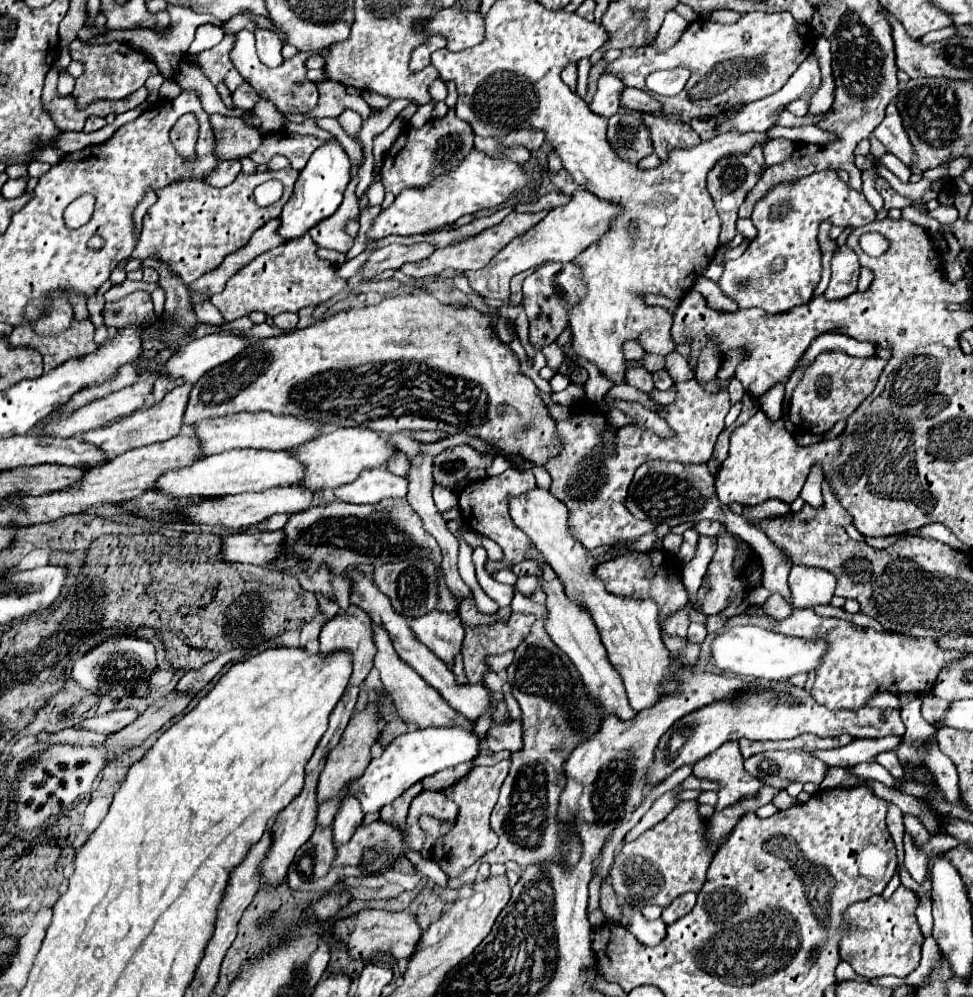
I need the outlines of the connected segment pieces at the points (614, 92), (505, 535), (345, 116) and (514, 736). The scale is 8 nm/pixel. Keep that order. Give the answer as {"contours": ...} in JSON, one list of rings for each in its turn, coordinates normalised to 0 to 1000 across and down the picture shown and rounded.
{"contours":[[[[619,73],[615,79],[615,91],[606,103],[606,109],[619,117],[629,117],[635,111],[635,95],[639,95],[641,83],[627,73]]],[[[528,470],[528,474],[516,474],[516,476],[510,476],[506,480],[495,480],[495,482],[485,482],[483,486],[479,486],[475,492],[473,492],[473,513],[475,513],[475,521],[477,525],[491,533],[493,537],[510,543],[514,549],[516,549],[516,555],[518,559],[514,563],[499,563],[499,573],[504,577],[508,577],[510,573],[514,571],[524,571],[526,567],[534,565],[534,563],[541,563],[541,561],[547,561],[553,557],[553,551],[549,549],[549,545],[545,545],[545,539],[541,535],[536,535],[528,523],[524,521],[522,517],[522,501],[528,498],[528,496],[536,496],[539,492],[547,492],[551,488],[551,480],[549,480],[549,474],[545,474],[543,470],[541,472],[532,472]]],[[[354,109],[347,117],[347,123],[351,125],[351,129],[356,131],[356,135],[362,139],[362,141],[368,141],[368,127],[372,127],[372,119],[366,111],[362,109]]],[[[532,723],[524,725],[506,725],[499,735],[499,745],[504,753],[532,753],[536,749],[536,731]]]]}

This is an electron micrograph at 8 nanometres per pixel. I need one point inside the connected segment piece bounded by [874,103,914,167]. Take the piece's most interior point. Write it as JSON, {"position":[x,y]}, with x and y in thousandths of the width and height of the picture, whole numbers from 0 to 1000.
{"position":[916,133]}

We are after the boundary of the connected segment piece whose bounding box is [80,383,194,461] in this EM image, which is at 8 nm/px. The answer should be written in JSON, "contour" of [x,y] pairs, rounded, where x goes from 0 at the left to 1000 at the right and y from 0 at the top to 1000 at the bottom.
{"contour":[[[189,384],[185,388],[181,388],[179,392],[175,392],[166,404],[154,408],[154,410],[144,410],[123,422],[117,422],[115,426],[109,426],[105,430],[97,430],[97,432],[88,432],[86,436],[82,436],[86,442],[90,444],[97,444],[99,448],[103,448],[109,456],[109,460],[117,460],[119,456],[125,456],[134,450],[140,450],[140,448],[148,448],[148,446],[154,446],[154,444],[160,444],[160,442],[171,442],[171,440],[177,440],[185,434],[185,428],[187,428],[187,418],[189,418],[189,412],[191,412],[191,404],[193,404],[193,398],[195,398],[195,392],[197,392],[199,386],[195,384]]]}

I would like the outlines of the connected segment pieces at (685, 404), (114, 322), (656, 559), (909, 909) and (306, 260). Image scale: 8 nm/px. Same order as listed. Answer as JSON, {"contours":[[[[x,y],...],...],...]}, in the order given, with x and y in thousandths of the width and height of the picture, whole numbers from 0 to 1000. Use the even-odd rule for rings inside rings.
{"contours":[[[[709,380],[705,384],[695,384],[695,402],[684,410],[687,414],[678,414],[678,418],[682,418],[695,434],[691,440],[678,440],[662,428],[643,426],[633,434],[635,448],[631,458],[623,454],[615,440],[615,434],[621,430],[621,418],[608,414],[606,402],[590,404],[586,420],[573,424],[573,436],[580,438],[580,452],[561,464],[561,472],[567,476],[565,494],[584,507],[586,531],[600,549],[608,551],[654,543],[658,537],[672,533],[672,527],[668,523],[656,523],[643,511],[643,492],[652,472],[668,460],[715,466],[726,464],[732,456],[738,436],[744,430],[744,418],[750,410],[750,400],[746,390],[730,396],[721,388],[717,388],[713,380]]],[[[138,292],[123,302],[109,304],[105,310],[105,318],[107,318],[107,324],[115,328],[154,324],[158,320],[156,300],[148,292]]],[[[668,553],[664,557],[652,555],[652,557],[645,557],[645,559],[633,559],[625,565],[619,565],[615,569],[615,579],[621,581],[623,591],[627,595],[641,597],[641,599],[652,599],[652,601],[664,601],[664,599],[672,601],[676,605],[676,611],[678,611],[676,621],[680,623],[682,617],[697,613],[707,603],[705,593],[699,585],[693,585],[693,587],[684,585],[684,577],[693,575],[697,571],[699,571],[699,563],[695,561],[695,557],[684,555],[684,553]]],[[[927,888],[919,894],[915,902],[906,902],[902,898],[874,908],[869,912],[869,922],[878,926],[878,932],[863,944],[865,964],[874,966],[878,974],[890,980],[904,980],[904,978],[933,980],[946,966],[946,952],[950,946],[950,938],[941,924],[943,908],[946,908],[943,898]]],[[[319,236],[310,240],[298,240],[284,250],[265,256],[259,264],[243,272],[228,294],[218,296],[214,302],[228,314],[230,322],[236,324],[257,312],[271,312],[282,318],[292,312],[308,312],[310,308],[325,308],[356,290],[356,282],[347,278],[347,268],[325,256],[327,246],[321,244]]]]}

